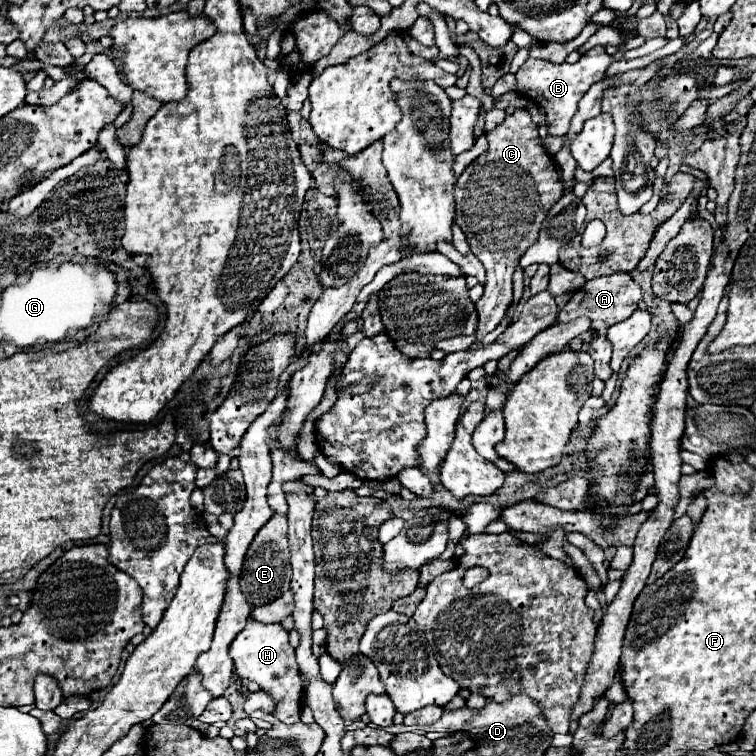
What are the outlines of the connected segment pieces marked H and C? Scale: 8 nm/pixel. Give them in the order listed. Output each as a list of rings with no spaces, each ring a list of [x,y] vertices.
[[[249,619],[245,629],[229,645],[229,655],[235,663],[235,673],[241,679],[255,681],[265,693],[269,693],[273,697],[273,701],[275,701],[273,715],[281,723],[285,723],[285,725],[299,723],[305,691],[303,691],[303,683],[301,683],[301,677],[297,671],[295,649],[289,643],[289,633],[279,623],[261,625],[261,623],[253,623]]]
[[[515,109],[515,113],[507,115],[501,125],[487,133],[487,139],[489,149],[461,173],[453,189],[457,203],[455,221],[465,233],[473,255],[487,271],[485,293],[475,303],[479,315],[479,327],[475,331],[477,341],[503,321],[513,299],[513,271],[519,267],[521,255],[537,241],[541,221],[563,195],[555,161],[537,143],[537,125],[525,109]]]

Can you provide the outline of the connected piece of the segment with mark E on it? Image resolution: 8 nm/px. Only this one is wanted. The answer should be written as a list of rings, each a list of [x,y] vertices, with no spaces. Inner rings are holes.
[[[273,515],[261,531],[255,535],[253,543],[247,549],[243,571],[241,571],[241,591],[245,599],[251,605],[263,605],[277,597],[281,597],[289,589],[289,547],[285,539],[285,527],[287,517],[285,515]]]

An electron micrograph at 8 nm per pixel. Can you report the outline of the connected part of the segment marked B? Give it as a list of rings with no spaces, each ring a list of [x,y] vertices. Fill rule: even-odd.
[[[593,47],[587,53],[581,55],[581,59],[575,65],[569,63],[549,63],[543,59],[527,59],[521,69],[517,71],[517,91],[527,95],[529,99],[535,99],[547,113],[545,125],[551,137],[563,137],[569,131],[571,119],[577,111],[577,103],[581,95],[597,81],[601,75],[605,75],[607,67],[613,63],[613,55],[605,51],[605,47]]]

